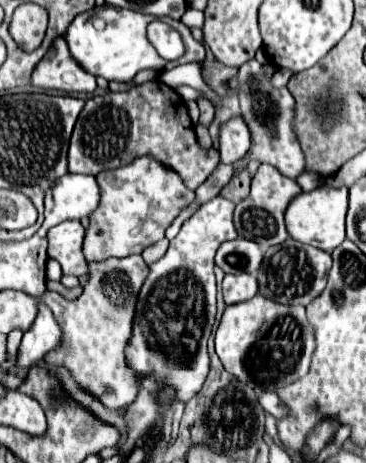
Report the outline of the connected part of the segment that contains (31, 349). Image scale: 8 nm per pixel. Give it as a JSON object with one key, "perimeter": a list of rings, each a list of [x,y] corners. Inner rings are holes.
{"perimeter":[[[39,301],[39,313],[33,325],[23,334],[19,347],[17,365],[30,368],[49,351],[59,347],[59,325],[51,313],[51,309]]]}

